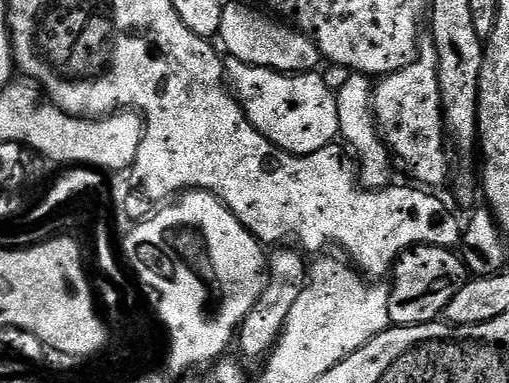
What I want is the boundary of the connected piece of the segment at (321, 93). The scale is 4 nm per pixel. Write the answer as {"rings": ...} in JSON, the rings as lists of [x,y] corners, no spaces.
{"rings":[[[233,59],[226,64],[227,83],[248,121],[271,144],[294,156],[314,154],[328,148],[331,140],[340,136],[338,102],[333,85],[328,85],[318,73],[316,70],[295,74],[275,72]]]}

